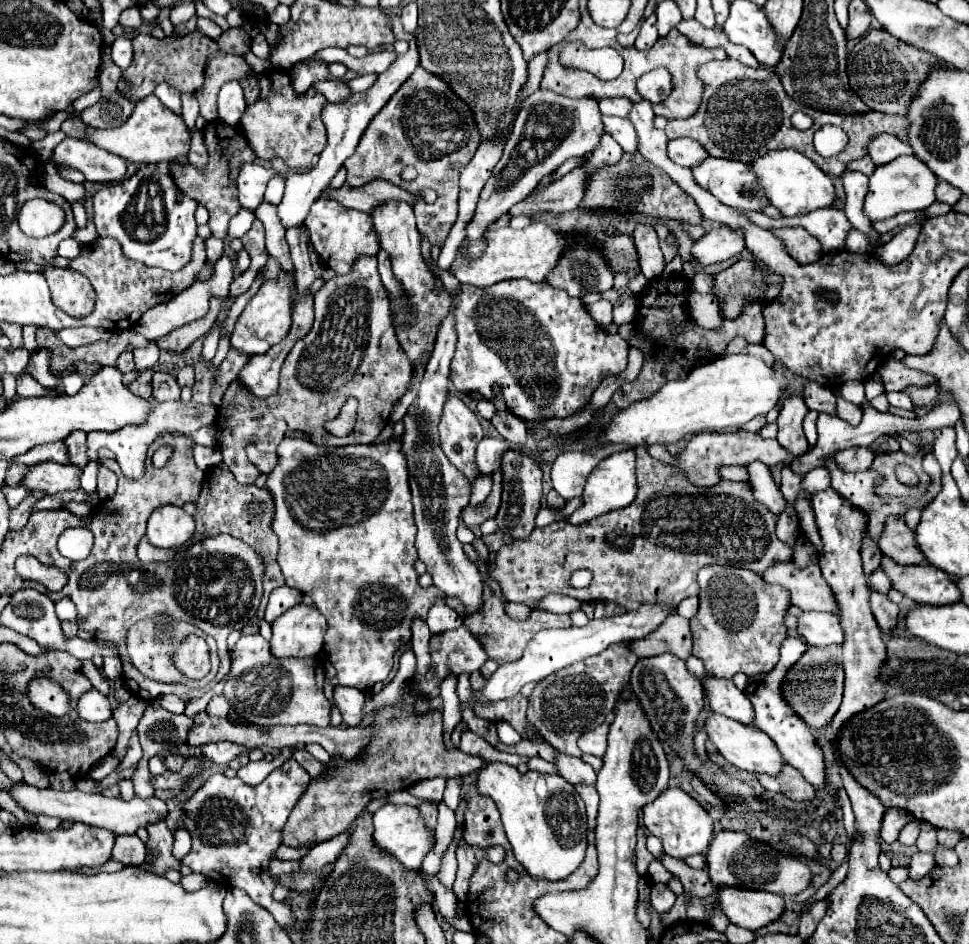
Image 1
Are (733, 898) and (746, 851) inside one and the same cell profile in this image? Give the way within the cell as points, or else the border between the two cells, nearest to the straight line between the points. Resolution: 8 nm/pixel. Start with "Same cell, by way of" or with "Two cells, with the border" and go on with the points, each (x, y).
Two cells, with the border (717, 888), (731, 887), (761, 892), (767, 891), (768, 893), (775, 893), (776, 895), (781, 895), (783, 896), (783, 898), (786, 899)

